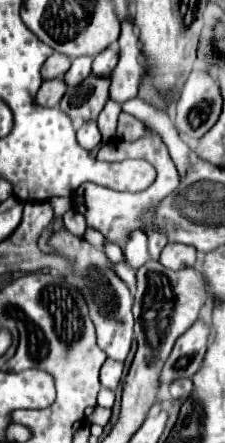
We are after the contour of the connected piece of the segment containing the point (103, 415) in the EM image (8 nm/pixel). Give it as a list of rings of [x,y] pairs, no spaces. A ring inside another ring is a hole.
[[[97,405],[87,419],[89,419],[89,423],[97,423],[97,425],[105,427],[107,421],[109,421],[109,417],[111,417],[111,409],[105,409],[105,407],[99,407],[99,405]]]

